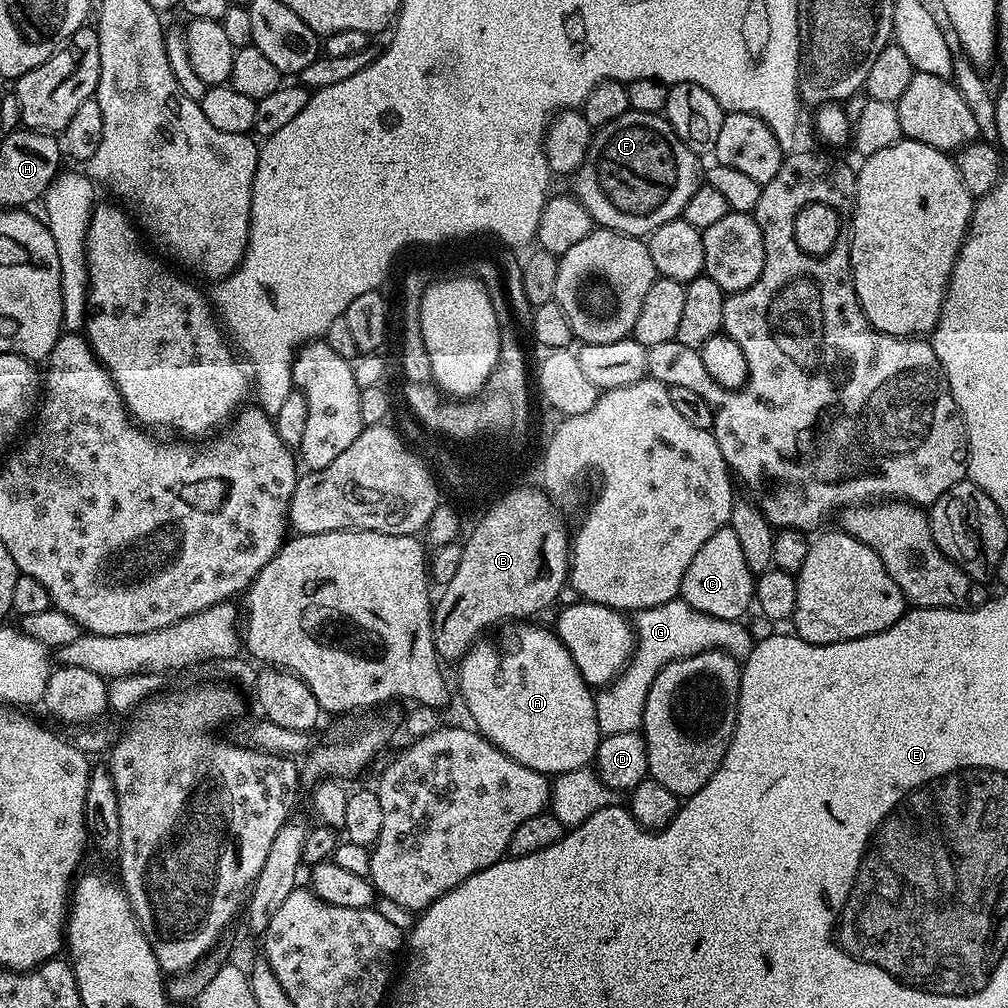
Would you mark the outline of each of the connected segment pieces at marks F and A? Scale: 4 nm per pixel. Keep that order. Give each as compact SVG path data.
M628 111L622 114L622 118L614 118L614 122L610 122L606 126L595 129L592 141L588 147L586 158L582 162L580 169L574 174L574 179L571 181L571 191L576 199L582 202L582 206L586 206L586 210L591 214L593 221L601 228L613 228L616 232L621 232L627 236L639 236L646 238L654 230L658 230L658 226L666 226L666 222L671 220L681 219L684 215L684 207L686 202L690 202L694 190L698 190L702 183L702 164L698 161L697 153L692 152L686 146L686 142L682 142L682 138L678 138L678 134L674 130L674 126L670 126L670 122L661 113L646 114L645 112Z
M508 622L499 629L499 632L500 641L497 642L496 648L483 648L483 643L477 642L472 645L471 650L465 654L463 660L459 661L458 664L458 668L460 668L460 696L464 699L469 714L472 715L473 721L471 720L471 723L476 731L485 740L489 740L498 751L505 752L507 756L514 758L514 762L518 762L535 772L559 774L589 767L595 761L596 748L600 744L602 733L596 717L596 697L593 689L582 678L578 666L574 666L574 658L570 658L570 652L566 650L566 646L551 627L539 628L536 622Z

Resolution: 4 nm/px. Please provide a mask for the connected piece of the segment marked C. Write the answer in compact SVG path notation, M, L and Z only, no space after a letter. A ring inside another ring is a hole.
M730 526L719 528L694 554L694 562L686 570L680 583L680 596L694 610L714 618L740 620L743 612L754 604L754 573L746 566L746 557L738 542L738 534Z

